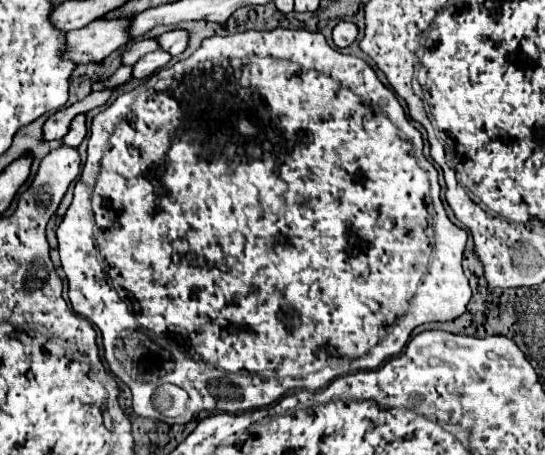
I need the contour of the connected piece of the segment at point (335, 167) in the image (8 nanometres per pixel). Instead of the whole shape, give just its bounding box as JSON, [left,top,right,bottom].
[57,27,471,425]

